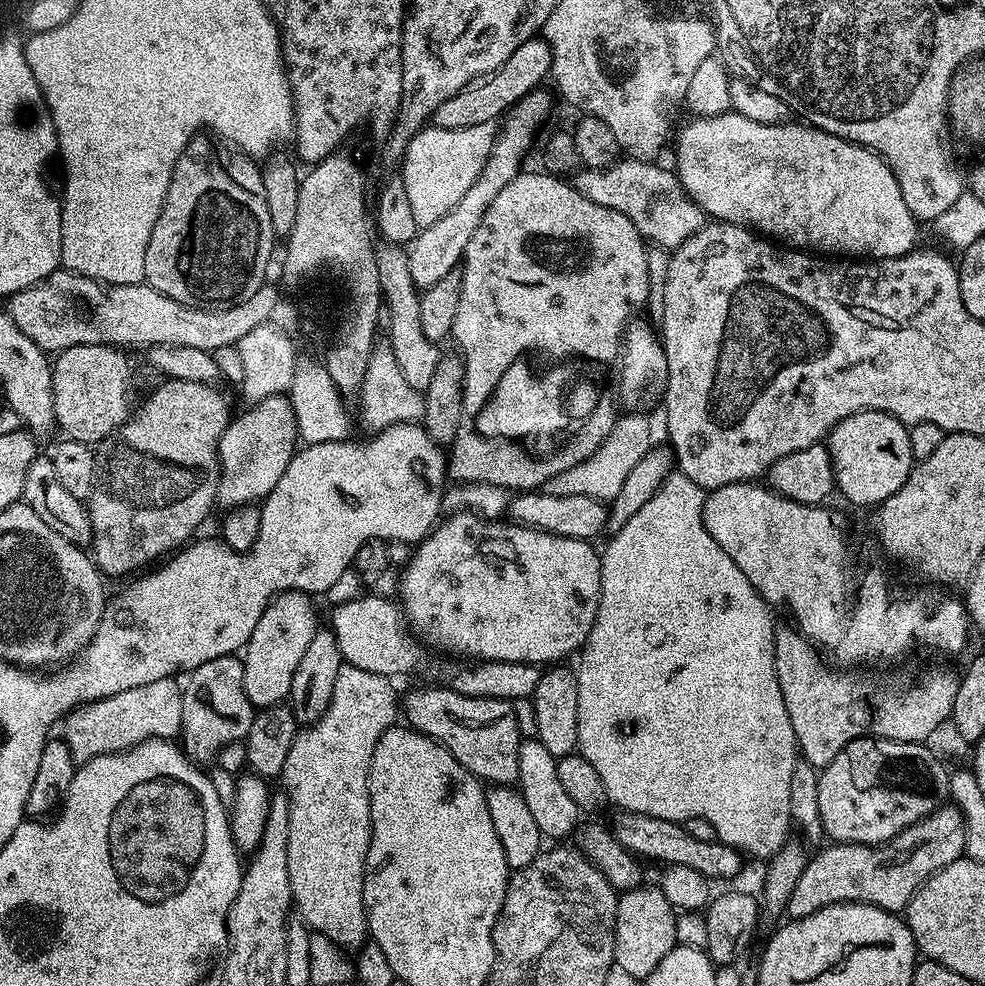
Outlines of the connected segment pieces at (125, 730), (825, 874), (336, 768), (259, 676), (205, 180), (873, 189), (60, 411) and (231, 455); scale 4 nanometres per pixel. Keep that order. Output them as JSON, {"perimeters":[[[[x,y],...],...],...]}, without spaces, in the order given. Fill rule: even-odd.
{"perimeters":[[[[170,676],[158,678],[158,682],[122,690],[122,694],[81,705],[69,712],[62,722],[62,739],[73,760],[81,765],[99,756],[125,752],[147,740],[175,741],[181,735],[182,726],[182,688],[176,682]]],[[[945,806],[932,812],[926,818],[922,818],[914,826],[899,832],[894,839],[879,846],[867,844],[838,844],[835,842],[827,845],[816,857],[814,855],[807,861],[801,877],[787,907],[787,915],[793,920],[801,920],[818,910],[822,910],[827,904],[869,904],[878,906],[887,912],[897,914],[907,909],[910,898],[930,879],[938,870],[950,866],[950,862],[961,859],[965,855],[966,826],[964,815],[955,806]]],[[[341,664],[338,670],[338,678],[334,681],[334,698],[322,714],[317,724],[309,724],[301,727],[294,738],[294,746],[290,746],[290,754],[286,754],[286,766],[282,773],[282,781],[288,789],[286,795],[290,802],[290,826],[288,827],[288,873],[290,874],[290,890],[294,912],[303,923],[307,924],[313,933],[324,935],[341,950],[359,950],[364,947],[369,939],[368,919],[364,913],[364,863],[372,837],[372,819],[370,818],[370,790],[368,789],[368,775],[370,774],[370,762],[374,758],[374,746],[378,746],[378,738],[382,738],[384,731],[393,727],[398,720],[398,692],[389,677],[382,674],[374,674],[370,670],[358,670],[353,664]]],[[[282,592],[269,602],[262,618],[258,618],[254,634],[250,634],[242,649],[246,698],[250,698],[253,709],[273,708],[287,701],[294,670],[298,670],[298,661],[306,654],[306,646],[310,646],[310,638],[318,630],[312,600],[307,592]]],[[[208,134],[194,135],[190,138],[190,142],[186,142],[186,150],[182,150],[182,154],[174,166],[174,174],[170,178],[168,193],[164,199],[162,210],[158,214],[158,222],[154,222],[154,231],[150,233],[150,242],[146,242],[146,274],[144,275],[146,283],[154,290],[174,298],[174,302],[182,302],[191,308],[229,308],[230,306],[238,306],[238,302],[246,302],[246,298],[252,297],[265,284],[267,276],[264,275],[267,274],[268,263],[272,260],[274,233],[266,200],[266,190],[263,189],[261,169],[255,159],[243,154],[233,154],[227,147],[224,149],[219,146],[224,147]]],[[[731,110],[720,113],[719,116],[696,116],[680,132],[676,140],[676,164],[674,171],[680,184],[688,192],[688,197],[702,209],[705,217],[725,224],[742,224],[749,230],[755,230],[781,245],[797,250],[803,250],[809,254],[823,254],[828,258],[867,258],[868,260],[885,260],[886,258],[898,258],[913,251],[917,247],[916,239],[920,236],[921,225],[910,214],[910,206],[906,206],[906,198],[902,198],[902,190],[889,170],[884,159],[873,152],[871,148],[863,148],[861,144],[852,144],[849,140],[838,138],[834,134],[824,132],[820,128],[814,128],[804,122],[792,124],[763,124],[762,122],[750,122],[750,118],[742,118],[742,114]]],[[[79,344],[70,346],[55,357],[52,369],[53,413],[56,428],[64,431],[69,440],[77,440],[95,446],[120,427],[133,411],[132,404],[132,360],[127,351],[110,344]]],[[[287,395],[283,396],[271,396],[270,398],[262,398],[261,400],[255,401],[251,405],[252,409],[249,412],[244,412],[240,417],[229,419],[226,430],[222,434],[220,439],[220,481],[218,482],[218,490],[216,491],[216,499],[221,505],[225,504],[225,509],[231,510],[236,508],[240,504],[256,504],[257,502],[263,501],[264,497],[271,494],[274,490],[274,486],[278,486],[278,478],[282,478],[282,474],[286,474],[286,466],[290,466],[293,456],[298,451],[298,433],[296,431],[296,415],[294,414],[294,406],[292,405],[291,399]]]]}

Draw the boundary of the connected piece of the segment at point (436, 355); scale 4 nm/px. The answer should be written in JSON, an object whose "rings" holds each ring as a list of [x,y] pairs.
{"rings":[[[381,243],[376,249],[376,261],[380,275],[380,295],[386,305],[389,340],[387,343],[398,362],[398,370],[402,370],[406,382],[410,382],[410,386],[414,386],[417,390],[424,390],[430,386],[430,378],[433,377],[434,370],[437,369],[442,357],[442,348],[440,344],[430,342],[426,334],[422,334],[422,321],[418,311],[421,291],[410,278],[407,251],[398,244]]]}

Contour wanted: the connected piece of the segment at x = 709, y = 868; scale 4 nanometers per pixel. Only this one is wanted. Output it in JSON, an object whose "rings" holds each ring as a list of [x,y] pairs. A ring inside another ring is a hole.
{"rings":[[[623,810],[615,813],[617,816],[610,821],[613,836],[627,852],[637,858],[648,860],[661,860],[661,865],[667,866],[690,866],[690,870],[698,870],[698,874],[731,881],[742,867],[741,853],[735,848],[728,847],[716,840],[710,842],[698,842],[698,838],[690,838],[690,834],[684,829],[683,823],[674,820],[663,820],[637,812],[625,812]]]}

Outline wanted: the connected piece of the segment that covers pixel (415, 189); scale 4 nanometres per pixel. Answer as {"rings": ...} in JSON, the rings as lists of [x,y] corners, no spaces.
{"rings":[[[495,123],[466,126],[458,130],[421,127],[415,138],[408,143],[402,165],[406,198],[410,198],[410,207],[413,210],[420,208],[417,229],[430,226],[432,221],[442,218],[442,214],[450,214],[450,210],[454,210],[454,206],[462,202],[466,190],[474,186],[490,158],[497,131]]]}

